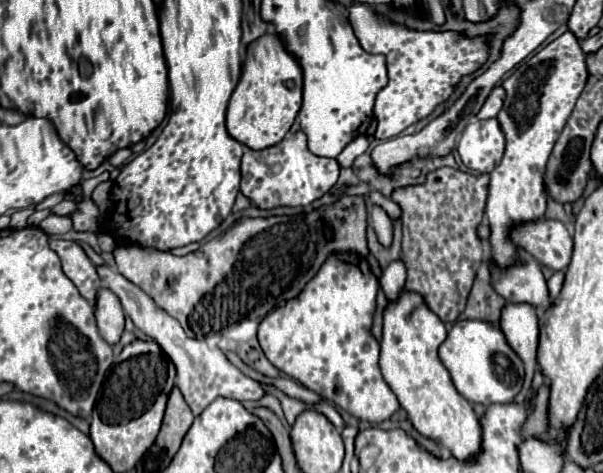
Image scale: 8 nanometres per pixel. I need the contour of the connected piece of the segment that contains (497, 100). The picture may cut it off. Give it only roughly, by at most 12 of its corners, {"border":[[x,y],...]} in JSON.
{"border":[[495,87],[477,113],[479,119],[497,117],[503,99],[503,87]]}

